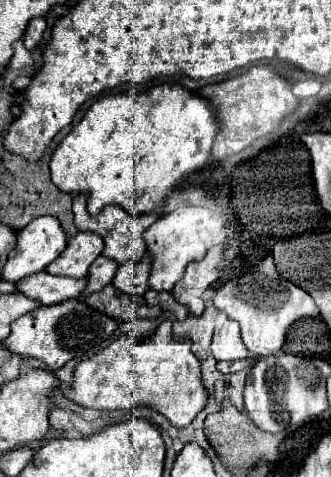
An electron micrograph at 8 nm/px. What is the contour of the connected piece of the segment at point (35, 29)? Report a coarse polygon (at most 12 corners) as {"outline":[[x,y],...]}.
{"outline":[[32,19],[24,33],[24,45],[34,51],[42,39],[46,21]]}

